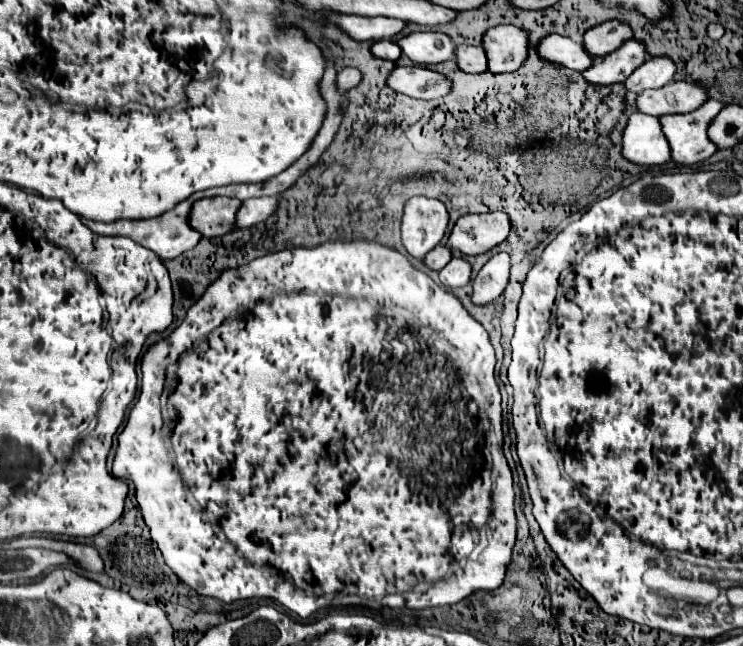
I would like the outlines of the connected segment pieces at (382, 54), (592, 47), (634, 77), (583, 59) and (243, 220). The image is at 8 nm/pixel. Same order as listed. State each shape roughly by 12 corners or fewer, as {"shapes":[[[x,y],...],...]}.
{"shapes":[[[379,40],[371,52],[379,58],[399,60],[401,48],[393,40]],[[607,20],[585,32],[591,54],[617,50],[633,30],[619,20]],[[669,56],[649,58],[627,80],[631,92],[661,88],[677,72]],[[555,34],[541,40],[539,56],[585,72],[593,62],[581,42]],[[277,198],[245,200],[237,228],[249,228],[273,216]]]}

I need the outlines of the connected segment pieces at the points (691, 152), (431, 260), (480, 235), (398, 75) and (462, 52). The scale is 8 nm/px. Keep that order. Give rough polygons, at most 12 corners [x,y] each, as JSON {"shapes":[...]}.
{"shapes":[[[725,104],[661,116],[673,160],[691,166],[719,150],[707,128]],[[439,244],[425,256],[425,266],[441,270],[451,248]],[[505,212],[457,220],[449,246],[477,256],[511,230]],[[421,64],[395,68],[387,84],[411,98],[451,92],[451,80]],[[457,46],[457,64],[465,72],[485,72],[481,46]]]}

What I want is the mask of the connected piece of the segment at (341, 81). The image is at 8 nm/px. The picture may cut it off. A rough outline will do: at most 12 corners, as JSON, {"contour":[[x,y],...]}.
{"contour":[[343,68],[337,74],[341,90],[355,88],[361,70]]}

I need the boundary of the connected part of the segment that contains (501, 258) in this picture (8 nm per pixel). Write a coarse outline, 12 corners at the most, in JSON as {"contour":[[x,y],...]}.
{"contour":[[495,254],[473,282],[473,302],[487,304],[507,286],[511,258]]}

